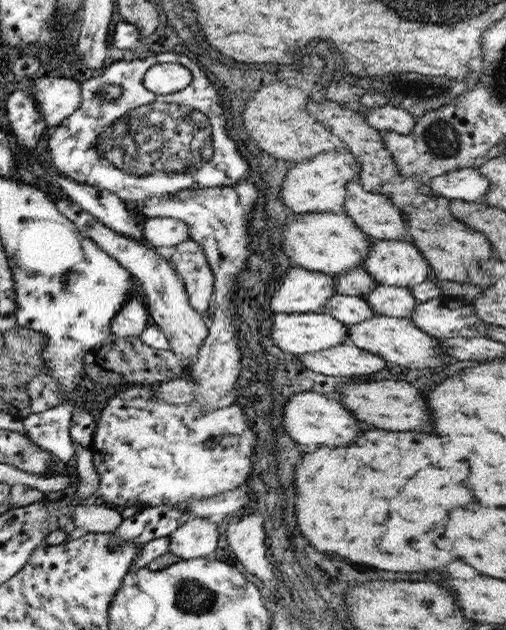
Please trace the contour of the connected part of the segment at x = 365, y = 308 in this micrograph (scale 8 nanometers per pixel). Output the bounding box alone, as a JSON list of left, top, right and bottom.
[321,293,376,326]

